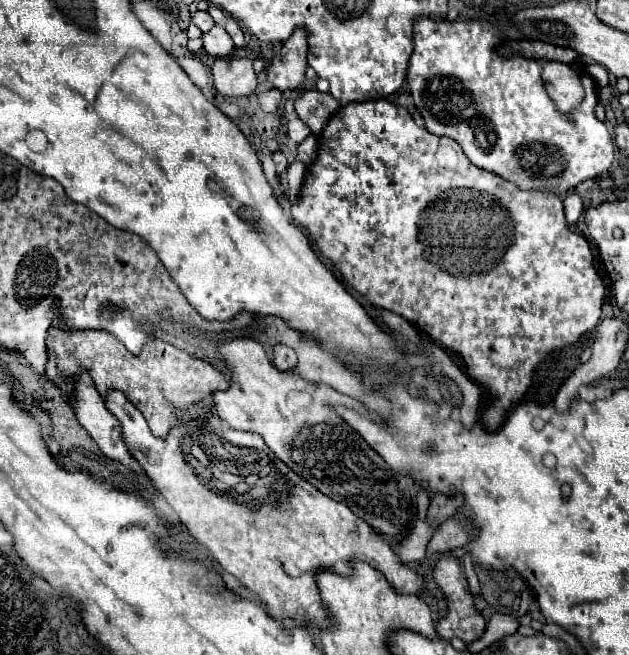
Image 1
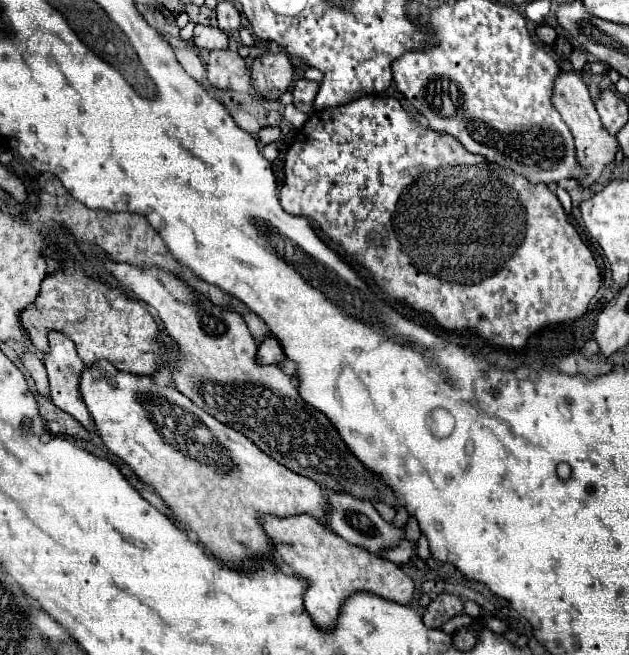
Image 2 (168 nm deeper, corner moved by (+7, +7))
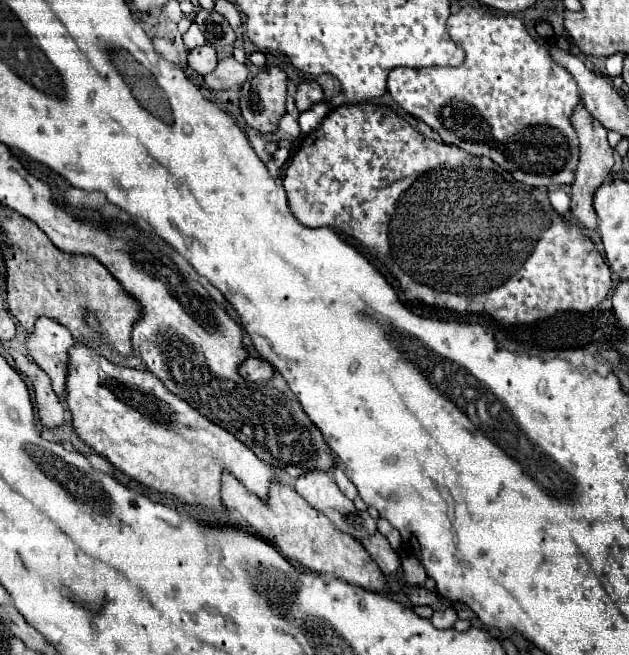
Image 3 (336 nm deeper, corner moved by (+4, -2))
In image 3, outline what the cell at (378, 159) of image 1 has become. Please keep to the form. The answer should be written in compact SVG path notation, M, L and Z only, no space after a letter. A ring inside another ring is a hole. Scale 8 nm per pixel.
M368 101L336 107L318 129L304 137L300 151L292 157L292 161L286 167L284 189L288 193L290 209L302 225L332 225L340 229L346 237L358 241L362 247L368 249L368 253L374 259L382 261L388 267L388 271L400 281L400 287L408 299L420 299L426 305L438 309L452 309L456 313L486 313L504 327L508 327L516 323L534 323L538 319L552 317L558 311L586 313L604 301L612 285L610 267L604 263L596 245L584 235L584 231L578 225L568 223L560 213L554 211L544 189L536 189L516 181L508 171L500 169L490 159L480 159L454 145L446 145L424 137L406 119L398 117L392 109Z

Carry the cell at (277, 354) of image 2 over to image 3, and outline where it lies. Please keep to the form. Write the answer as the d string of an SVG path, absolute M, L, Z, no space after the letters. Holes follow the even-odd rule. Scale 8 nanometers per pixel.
M248 357L242 365L240 365L240 375L248 381L268 381L274 375L274 369L270 367L270 363L266 363L264 359L258 357Z

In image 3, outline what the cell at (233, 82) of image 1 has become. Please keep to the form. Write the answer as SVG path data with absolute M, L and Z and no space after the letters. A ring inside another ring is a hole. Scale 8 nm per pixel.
M224 57L218 61L218 67L204 77L206 85L214 91L240 87L248 79L250 71L244 63L238 63L234 57Z

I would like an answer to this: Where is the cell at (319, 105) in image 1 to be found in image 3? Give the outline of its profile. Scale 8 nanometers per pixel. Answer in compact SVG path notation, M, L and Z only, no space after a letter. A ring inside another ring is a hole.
M304 81L304 83L298 85L298 91L296 91L296 107L298 107L298 111L310 109L314 103L318 103L322 99L324 99L322 87L316 81Z

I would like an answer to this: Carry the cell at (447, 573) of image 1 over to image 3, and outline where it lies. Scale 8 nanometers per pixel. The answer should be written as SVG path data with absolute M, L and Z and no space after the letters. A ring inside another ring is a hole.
M446 607L446 609L440 609L440 611L434 611L432 615L432 625L438 627L438 629L450 629L454 623L456 623L456 611L452 607Z

